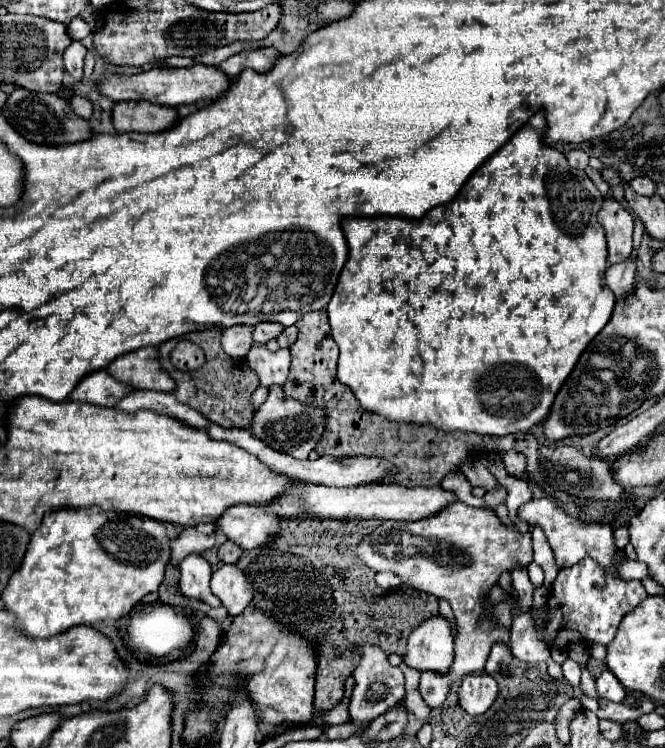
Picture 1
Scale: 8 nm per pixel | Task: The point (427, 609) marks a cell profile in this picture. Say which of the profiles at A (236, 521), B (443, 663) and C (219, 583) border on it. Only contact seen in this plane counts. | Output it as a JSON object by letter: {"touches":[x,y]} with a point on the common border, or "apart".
{"A":{"touches":[261,546]},"B":{"touches":[414,629]},"C":{"touches":[247,581]}}

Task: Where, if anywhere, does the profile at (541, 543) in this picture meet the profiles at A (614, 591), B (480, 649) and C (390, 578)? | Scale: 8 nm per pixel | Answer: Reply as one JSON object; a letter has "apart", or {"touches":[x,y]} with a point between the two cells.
{"A":{"touches":[556,577]},"B":{"touches":[532,544]},"C":"apart"}

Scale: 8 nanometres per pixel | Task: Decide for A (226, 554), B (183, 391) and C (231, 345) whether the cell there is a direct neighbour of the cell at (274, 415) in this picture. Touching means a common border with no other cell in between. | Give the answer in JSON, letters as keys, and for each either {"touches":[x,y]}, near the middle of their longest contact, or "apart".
{"A":"apart","B":{"touches":[253,418]},"C":"apart"}

